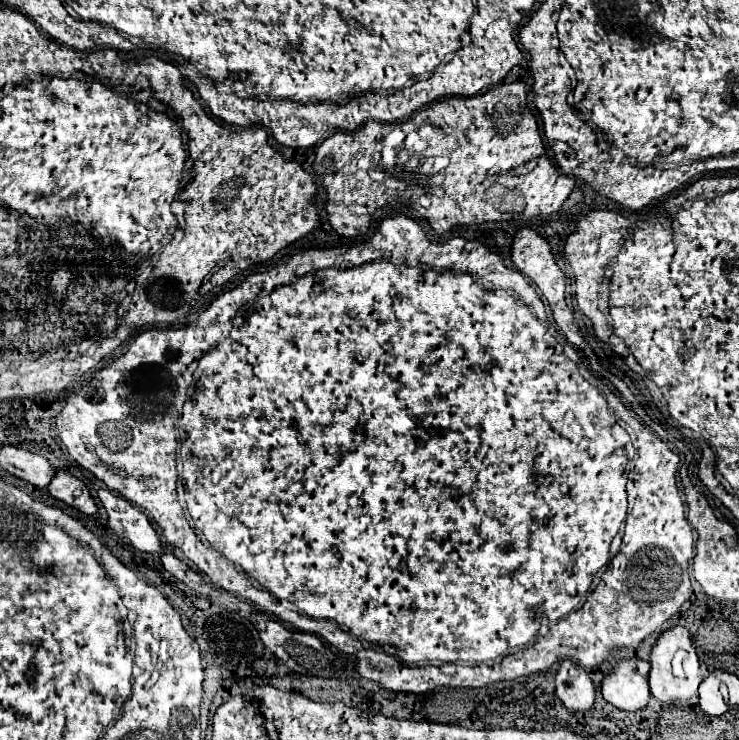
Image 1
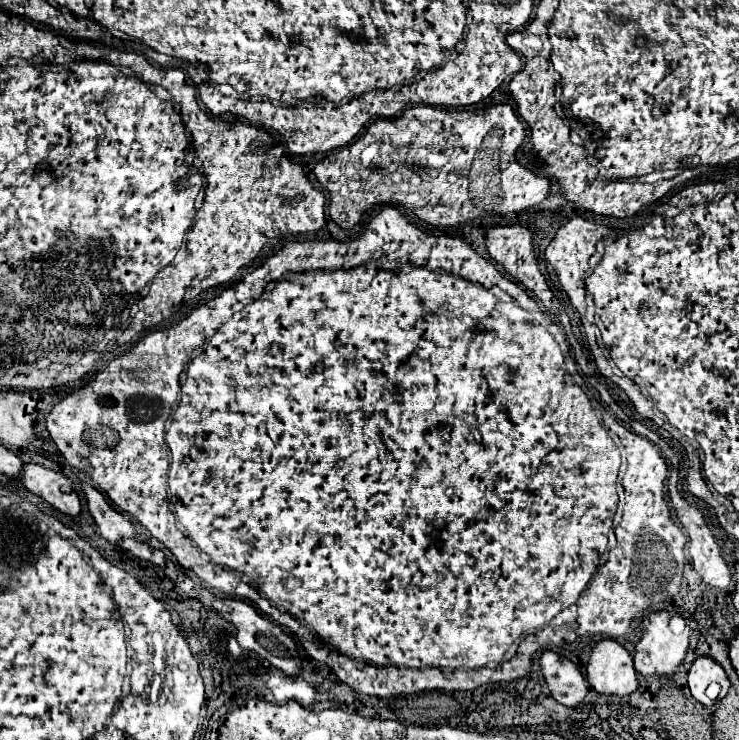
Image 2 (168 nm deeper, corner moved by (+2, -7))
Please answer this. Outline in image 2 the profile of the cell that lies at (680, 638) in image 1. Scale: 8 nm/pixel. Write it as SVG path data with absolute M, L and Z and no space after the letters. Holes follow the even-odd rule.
M661 610L645 616L641 620L641 638L635 644L635 670L643 676L649 674L673 674L677 672L677 666L683 662L685 652L689 648L691 629L690 621L684 619L674 611Z

